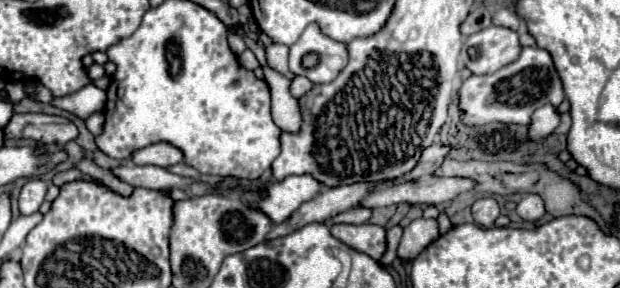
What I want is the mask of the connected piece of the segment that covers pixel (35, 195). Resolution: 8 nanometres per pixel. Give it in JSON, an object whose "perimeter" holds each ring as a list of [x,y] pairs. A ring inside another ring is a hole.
{"perimeter":[[[38,177],[26,181],[24,187],[22,187],[22,191],[20,191],[20,197],[18,197],[20,213],[22,213],[22,215],[36,213],[38,207],[42,205],[42,201],[44,201],[46,189],[48,189],[48,183],[42,181],[42,179],[38,179]]]}

